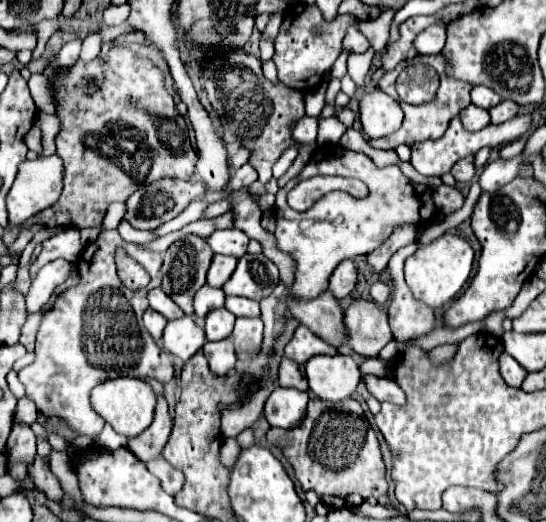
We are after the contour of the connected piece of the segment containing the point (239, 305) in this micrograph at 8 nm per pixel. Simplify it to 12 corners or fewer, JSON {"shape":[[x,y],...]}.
{"shape":[[229,296],[225,308],[235,316],[259,316],[259,302]]}

